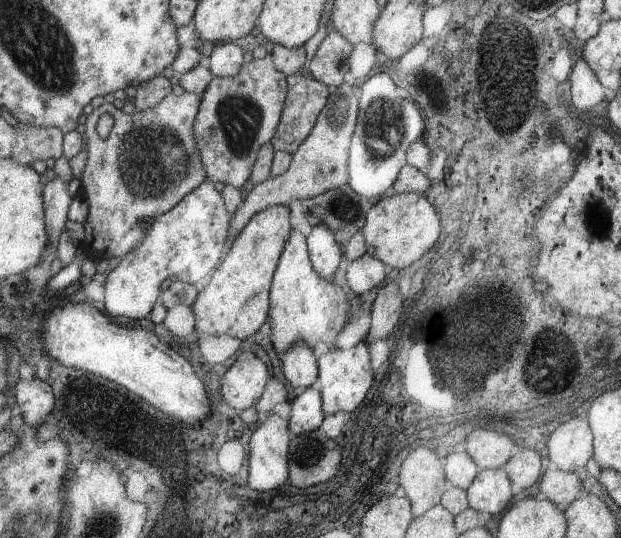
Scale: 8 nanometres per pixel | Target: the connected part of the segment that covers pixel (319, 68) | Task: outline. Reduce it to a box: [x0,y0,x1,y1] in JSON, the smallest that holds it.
[307,30,355,88]

